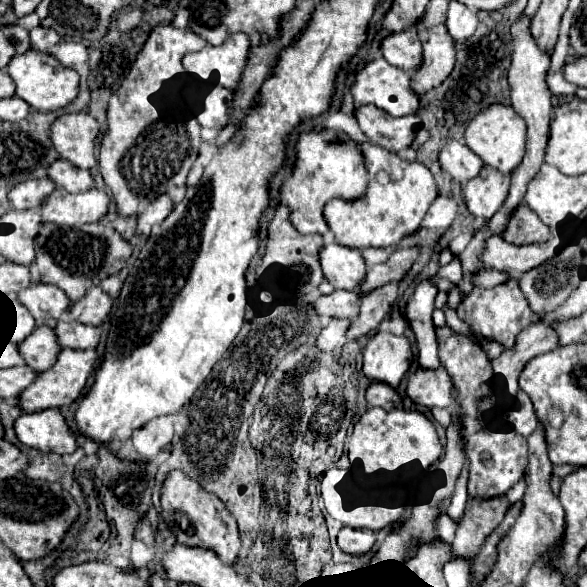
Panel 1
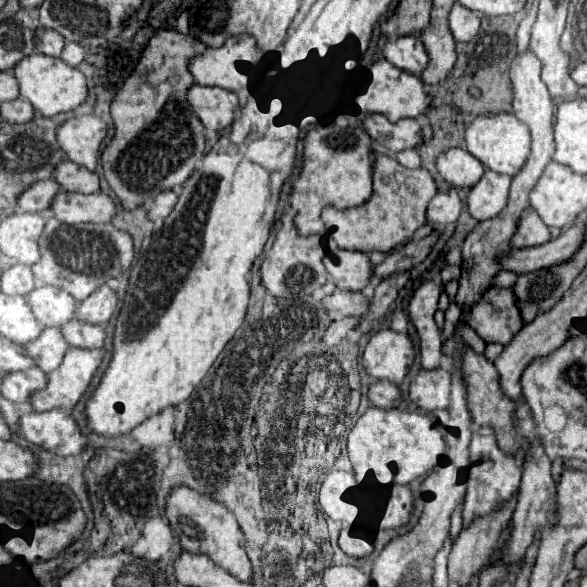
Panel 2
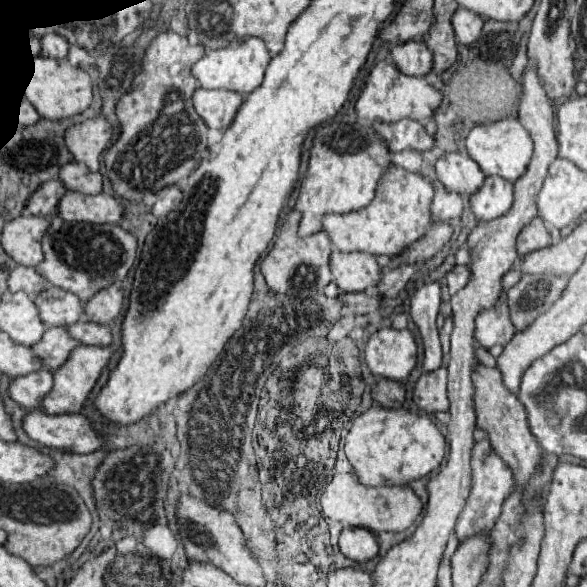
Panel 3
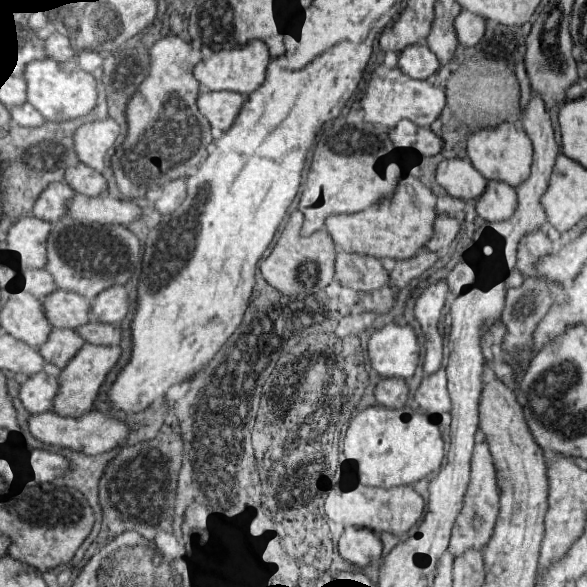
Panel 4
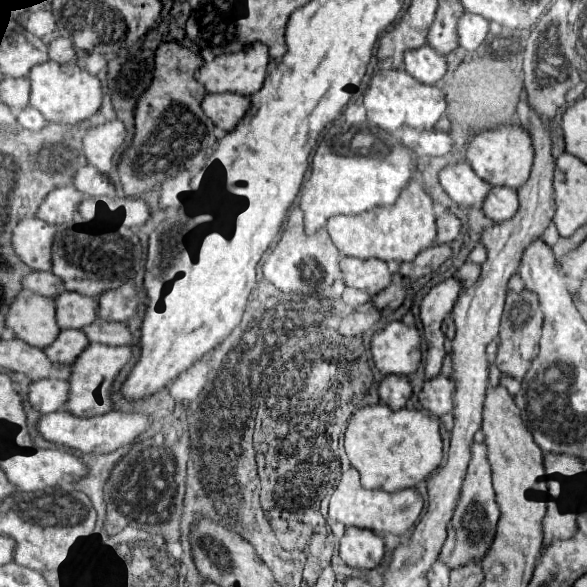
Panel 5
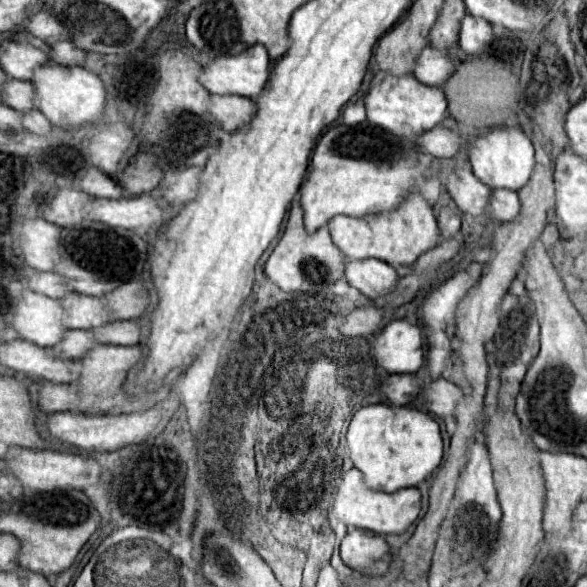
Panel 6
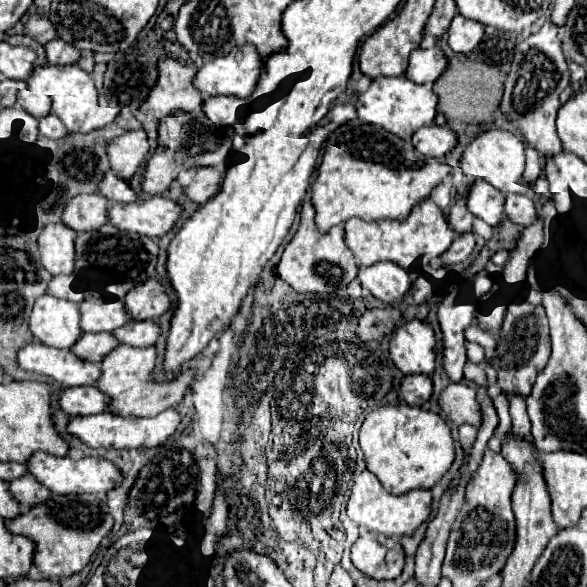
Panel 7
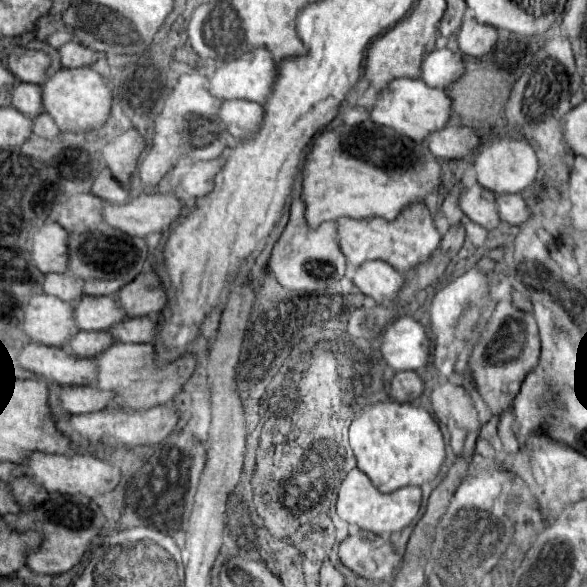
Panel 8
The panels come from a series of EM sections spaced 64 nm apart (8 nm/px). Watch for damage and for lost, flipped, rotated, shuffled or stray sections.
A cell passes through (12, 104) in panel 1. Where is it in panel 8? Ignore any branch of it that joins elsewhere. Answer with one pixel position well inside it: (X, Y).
(45, 127)

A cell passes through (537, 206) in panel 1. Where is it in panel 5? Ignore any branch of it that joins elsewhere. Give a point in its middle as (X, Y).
(579, 191)

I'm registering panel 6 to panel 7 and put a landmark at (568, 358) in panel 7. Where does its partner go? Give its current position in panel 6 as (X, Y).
(557, 356)

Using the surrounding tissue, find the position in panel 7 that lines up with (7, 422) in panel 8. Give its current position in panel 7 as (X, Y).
(18, 424)

